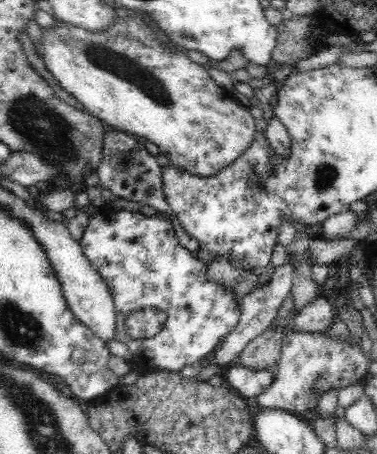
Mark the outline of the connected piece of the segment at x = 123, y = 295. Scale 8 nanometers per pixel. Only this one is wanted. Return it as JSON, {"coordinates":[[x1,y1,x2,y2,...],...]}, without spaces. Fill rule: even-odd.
{"coordinates":[[107,206,90,217,78,242,84,256,110,290,117,318,115,339,129,348,133,356,132,364,140,373,179,373,184,366,200,364,210,354,214,354,223,338,232,333,239,324,241,310,234,295,208,279,206,263,196,259,188,249,180,245,168,218,160,214,147,216,142,212,124,208,117,210],[148,307,164,311,166,322,152,338,134,340,126,333,126,319,133,312]]}

